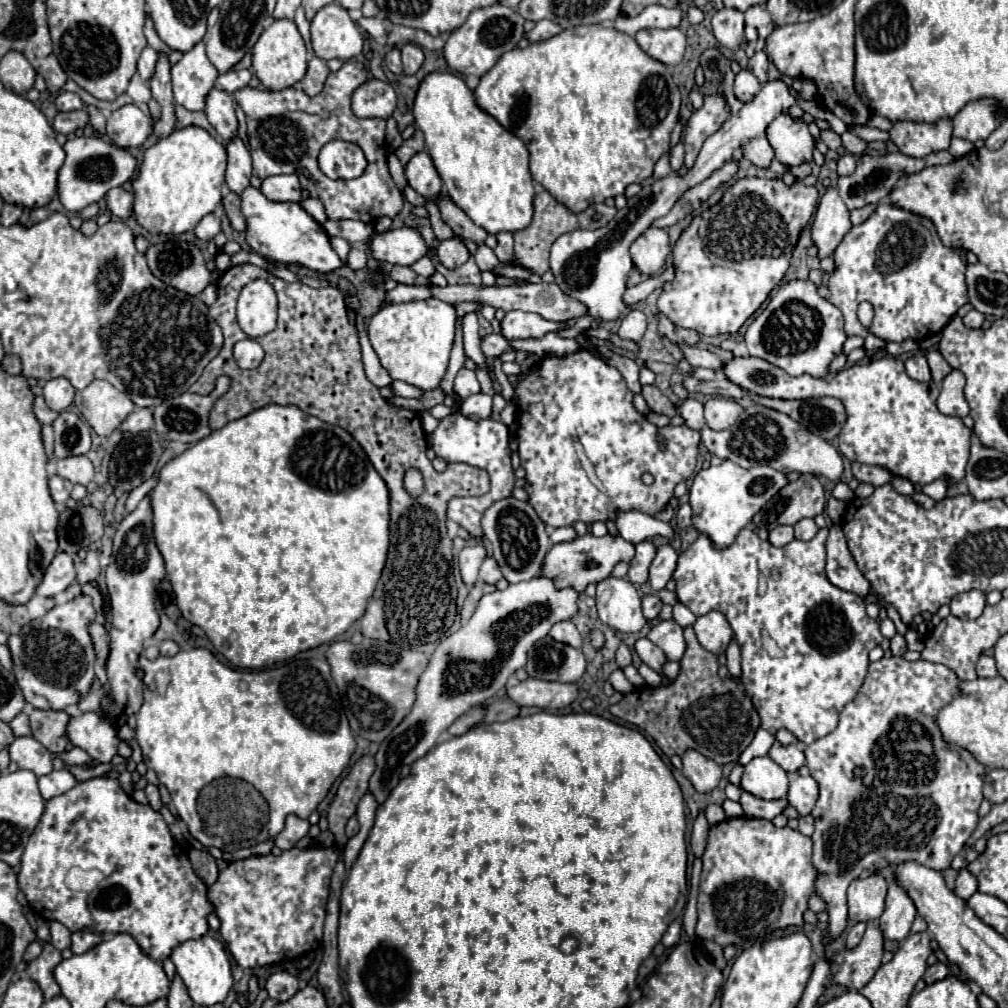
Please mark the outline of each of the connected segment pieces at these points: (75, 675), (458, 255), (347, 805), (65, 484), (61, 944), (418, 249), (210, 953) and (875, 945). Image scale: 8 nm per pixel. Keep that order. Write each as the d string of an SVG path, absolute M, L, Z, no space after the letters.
M81 595L73 601L53 607L41 619L31 623L31 629L23 629L9 635L7 647L13 659L13 673L27 699L37 709L63 711L67 705L79 703L79 697L87 693L93 681L95 651L89 637L89 623L95 619L91 599Z
M451 237L447 241L441 241L437 255L445 267L459 267L459 265L467 263L471 257L471 253L465 247L465 241L461 237Z
M363 755L347 773L347 777L341 781L335 799L329 805L327 821L329 821L329 831L335 835L337 845L345 847L347 837L345 837L345 825L351 815L355 815L355 807L363 793L369 787L369 779L375 771L375 757L373 755Z
M53 475L49 479L49 491L51 491L51 497L55 503L67 503L67 499L71 497L71 489L73 489L73 483L67 481L67 479L61 479L57 475Z
M51 921L49 929L51 929L51 945L53 947L57 947L59 951L71 947L71 931L63 923Z
M415 227L391 229L371 241L373 257L391 265L413 265L427 255L429 245Z
M203 935L199 939L191 939L187 943L181 943L179 947L175 947L175 951L171 953L171 961L177 967L177 973L181 975L193 1003L203 1005L203 1007L211 1007L215 1003L225 1001L231 985L233 985L233 977L231 977L231 963L229 957L225 953L225 947L221 941Z
M867 925L861 943L855 949L843 951L835 957L831 965L833 981L845 985L847 989L861 989L863 985L867 985L881 967L881 957L885 951L883 945L885 939L881 929L875 925Z

